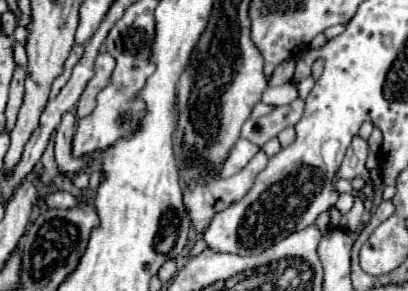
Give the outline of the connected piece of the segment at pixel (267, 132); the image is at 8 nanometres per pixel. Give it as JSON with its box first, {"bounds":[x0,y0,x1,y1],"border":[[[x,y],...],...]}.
{"bounds":[241,98,303,146],"border":[[[297,98],[293,102],[293,106],[279,106],[275,108],[273,112],[261,116],[261,118],[249,118],[245,124],[243,124],[243,130],[241,130],[241,136],[251,140],[253,144],[257,146],[263,146],[267,144],[271,138],[275,138],[281,130],[289,128],[289,126],[295,126],[301,116],[303,116],[303,100]]]}

